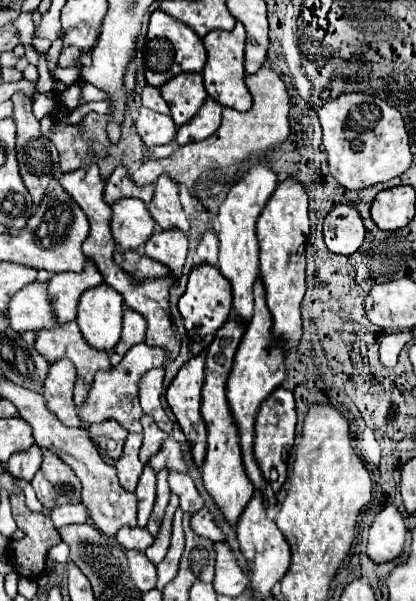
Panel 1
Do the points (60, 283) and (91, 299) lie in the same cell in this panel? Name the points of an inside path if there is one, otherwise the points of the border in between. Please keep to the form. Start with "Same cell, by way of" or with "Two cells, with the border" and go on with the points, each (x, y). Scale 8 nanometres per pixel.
Two cells, with the border (75, 321), (80, 296), (86, 290), (89, 290), (90, 288), (95, 288), (96, 286), (99, 286), (100, 284), (104, 283)

